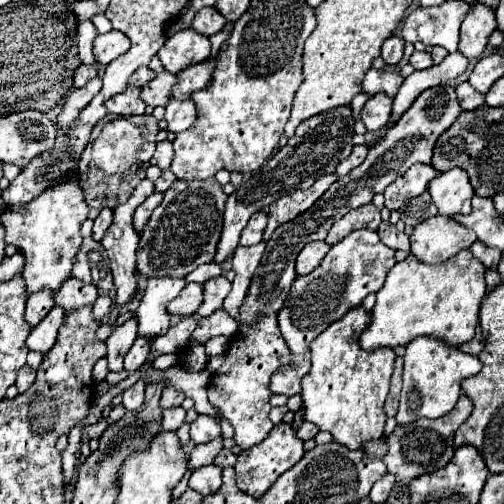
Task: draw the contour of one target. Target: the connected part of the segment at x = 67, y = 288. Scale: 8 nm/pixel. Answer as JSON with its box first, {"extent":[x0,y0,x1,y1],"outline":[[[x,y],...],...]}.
{"extent":[55,277,97,313],"outline":[[[73,277],[63,283],[63,289],[55,293],[55,303],[65,309],[65,313],[77,311],[81,307],[89,307],[97,299],[97,289],[95,285],[83,285],[81,281],[75,281]]]}

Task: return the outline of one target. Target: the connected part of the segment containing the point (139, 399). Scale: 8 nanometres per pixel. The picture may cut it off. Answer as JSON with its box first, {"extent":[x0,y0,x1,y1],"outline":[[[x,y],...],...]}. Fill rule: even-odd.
{"extent":[123,381,145,409],"outline":[[[137,381],[133,387],[123,391],[123,407],[125,409],[137,409],[143,405],[145,399],[145,381]]]}

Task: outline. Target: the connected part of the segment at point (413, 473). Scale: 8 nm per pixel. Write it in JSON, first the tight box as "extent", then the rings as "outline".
{"extent":[383,395,473,481],"outline":[[[461,395],[455,409],[439,419],[421,417],[419,421],[413,421],[407,425],[397,425],[393,429],[393,433],[385,437],[387,439],[387,453],[383,457],[383,463],[387,465],[387,471],[401,481],[411,481],[419,475],[435,473],[435,471],[443,469],[451,461],[453,451],[455,451],[451,439],[453,439],[457,427],[471,415],[471,411],[473,411],[471,399]]]}

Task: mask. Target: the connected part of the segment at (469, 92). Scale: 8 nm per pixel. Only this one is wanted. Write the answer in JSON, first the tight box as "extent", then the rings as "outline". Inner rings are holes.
{"extent":[455,81,485,111],"outline":[[[465,81],[465,83],[459,83],[459,85],[455,87],[455,91],[457,91],[459,103],[461,103],[461,107],[463,107],[465,111],[473,111],[473,109],[477,109],[477,107],[481,107],[481,105],[485,103],[485,95],[477,93],[467,81]]]}

